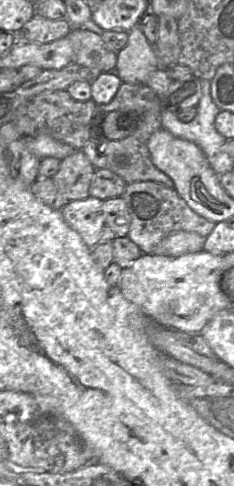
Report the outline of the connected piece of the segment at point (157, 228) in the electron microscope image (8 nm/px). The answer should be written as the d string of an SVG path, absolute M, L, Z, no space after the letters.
M141 181L127 184L121 197L125 200L131 217L127 236L145 254L154 253L156 246L175 232L195 232L207 237L215 226L215 222L193 211L175 189L158 182Z

